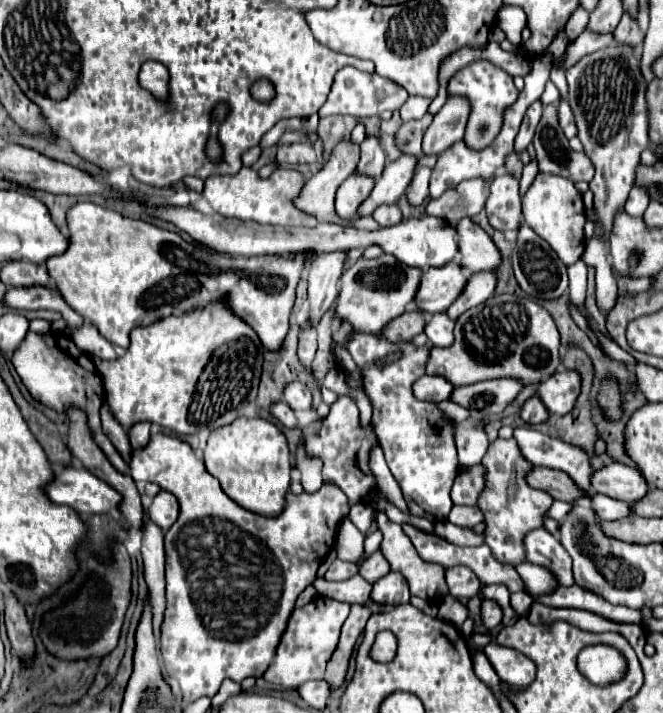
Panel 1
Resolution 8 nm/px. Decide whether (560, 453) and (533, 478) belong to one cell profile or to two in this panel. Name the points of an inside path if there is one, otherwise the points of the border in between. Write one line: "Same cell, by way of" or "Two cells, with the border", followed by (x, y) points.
Two cells, with the border (531, 466), (549, 467), (550, 469), (557, 469), (567, 473), (570, 479), (583, 491), (585, 496)

